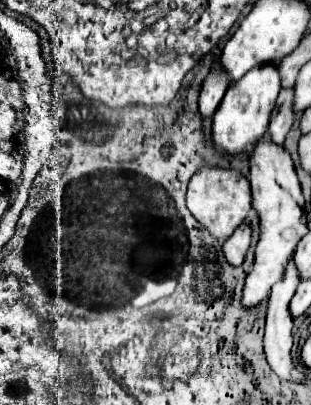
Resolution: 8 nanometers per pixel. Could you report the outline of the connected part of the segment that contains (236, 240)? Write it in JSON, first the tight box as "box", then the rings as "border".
{"box":[222,221,252,267],"border":[[[246,221],[246,223],[242,223],[242,225],[232,233],[232,237],[224,243],[222,251],[224,251],[224,257],[228,259],[230,265],[234,265],[234,267],[242,265],[244,255],[246,255],[248,247],[250,247],[250,235],[252,235],[252,231],[250,231],[250,225],[248,225],[248,221]]]}

